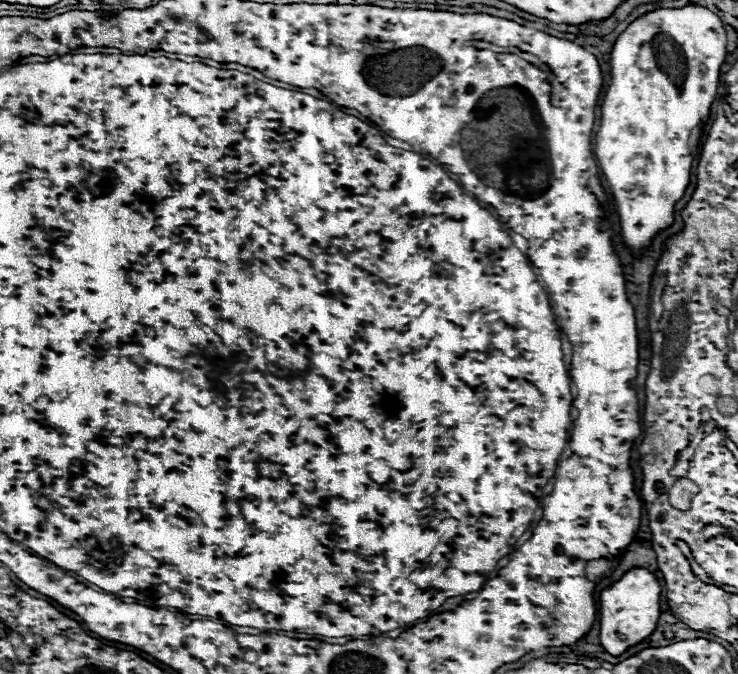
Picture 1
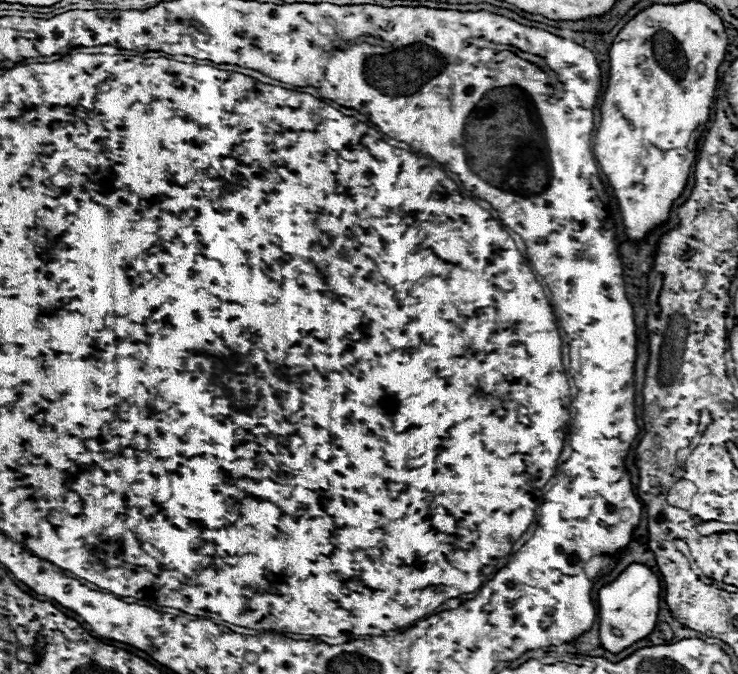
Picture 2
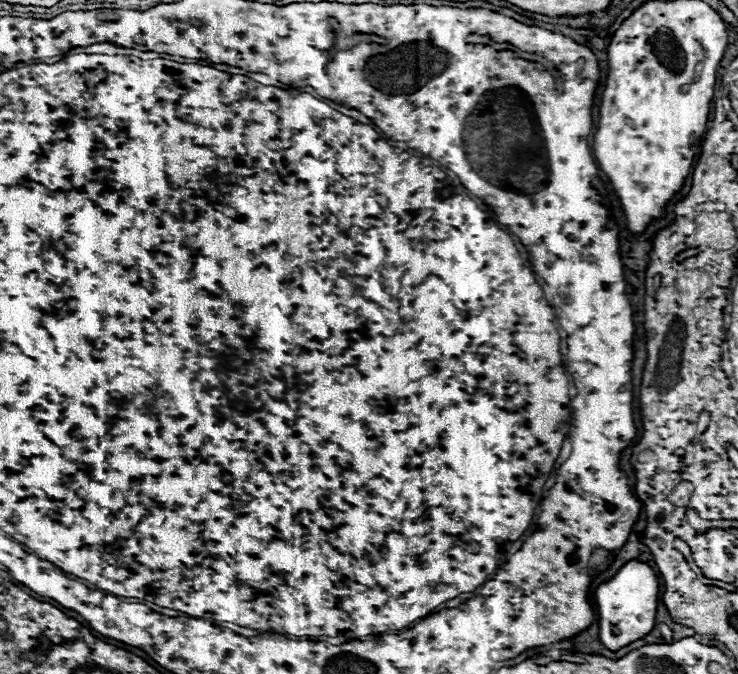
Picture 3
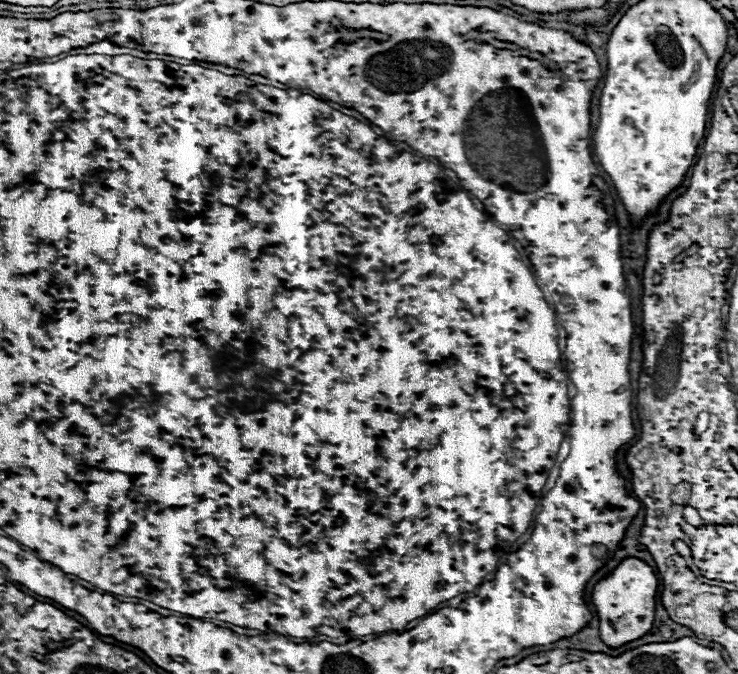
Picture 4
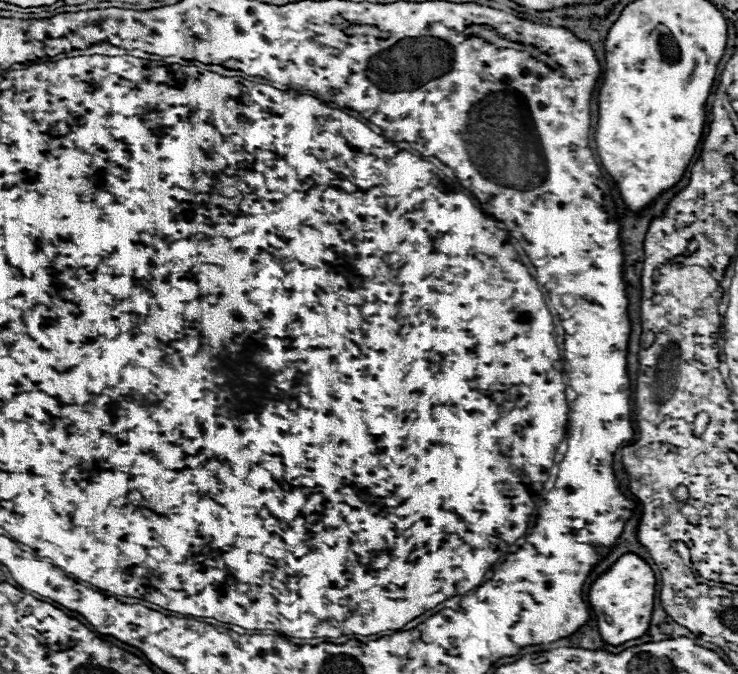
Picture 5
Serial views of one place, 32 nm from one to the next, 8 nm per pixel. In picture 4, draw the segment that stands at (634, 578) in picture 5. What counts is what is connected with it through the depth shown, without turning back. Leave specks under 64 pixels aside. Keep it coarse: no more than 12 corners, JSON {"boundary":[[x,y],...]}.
{"boundary":[[626,558],[594,586],[600,638],[620,648],[650,632],[658,578]]}

